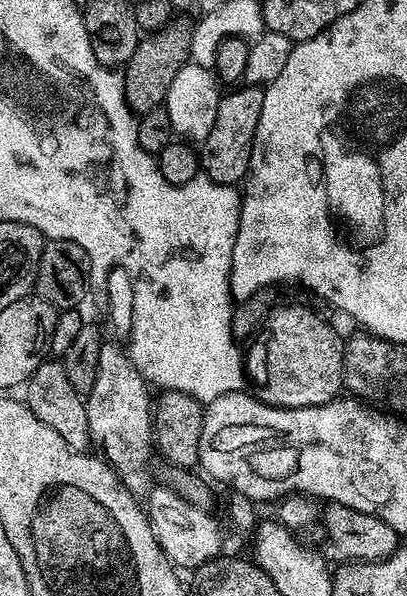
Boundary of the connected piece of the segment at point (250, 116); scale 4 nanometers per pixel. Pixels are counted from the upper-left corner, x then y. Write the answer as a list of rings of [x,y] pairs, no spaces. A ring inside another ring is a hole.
[[[244,85],[243,90],[235,90],[231,95],[220,97],[217,108],[217,120],[213,120],[213,132],[209,132],[207,141],[198,147],[199,169],[211,182],[220,182],[222,186],[235,186],[247,177],[249,160],[251,159],[251,145],[257,132],[257,120],[261,120],[261,104],[263,90],[257,86]]]

